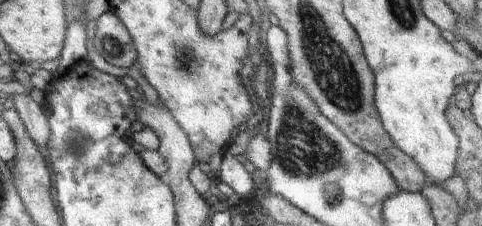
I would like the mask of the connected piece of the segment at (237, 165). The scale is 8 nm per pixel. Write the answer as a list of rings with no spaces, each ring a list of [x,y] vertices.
[[[229,152],[224,153],[215,180],[222,180],[227,186],[231,186],[235,192],[235,198],[240,199],[251,196],[251,190],[257,184],[252,180],[250,173],[243,167],[243,163],[239,162],[236,155]]]

